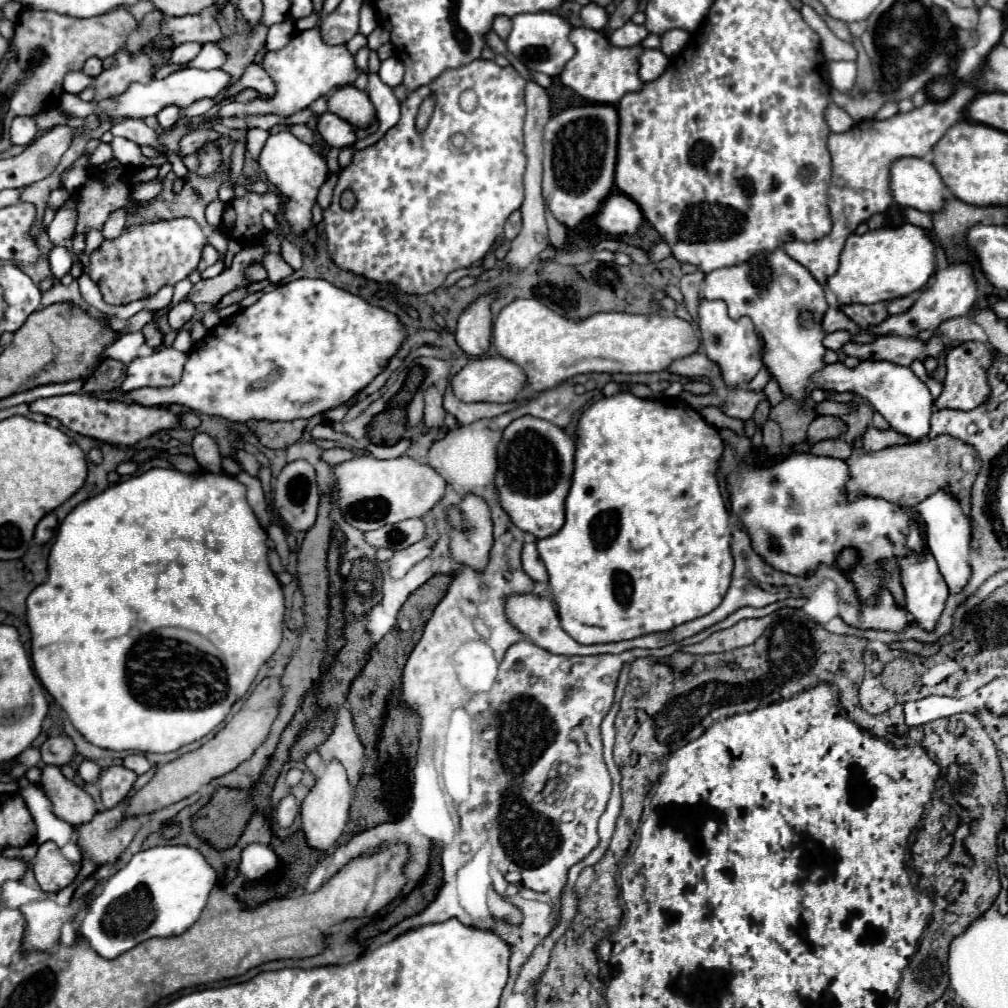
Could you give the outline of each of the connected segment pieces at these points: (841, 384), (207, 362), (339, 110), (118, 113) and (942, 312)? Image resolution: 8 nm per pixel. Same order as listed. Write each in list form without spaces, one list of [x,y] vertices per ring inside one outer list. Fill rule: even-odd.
[[[861,361],[857,367],[847,367],[843,363],[827,365],[823,371],[813,375],[811,389],[829,389],[829,391],[853,391],[867,399],[885,421],[899,433],[919,441],[929,433],[929,419],[933,413],[933,397],[927,385],[911,371],[891,361]]]
[[[297,279],[297,281],[289,281],[285,283],[283,287],[277,287],[269,293],[263,293],[263,297],[239,311],[237,315],[225,319],[223,323],[219,323],[217,327],[213,327],[211,331],[207,331],[207,335],[195,343],[193,351],[189,353],[189,359],[185,363],[185,369],[183,369],[183,377],[177,385],[169,387],[169,389],[153,389],[153,387],[145,387],[145,389],[133,389],[129,393],[123,393],[123,397],[131,399],[133,403],[139,403],[139,405],[145,405],[145,407],[163,407],[163,405],[183,405],[191,411],[197,411],[197,413],[207,413],[207,415],[217,415],[217,417],[223,417],[223,419],[229,419],[233,423],[245,423],[249,419],[267,419],[267,421],[293,421],[293,419],[309,419],[313,415],[319,415],[319,413],[325,413],[333,407],[339,407],[343,403],[347,403],[349,399],[353,399],[361,389],[365,389],[389,363],[389,359],[403,347],[403,343],[407,341],[407,327],[401,323],[401,319],[395,315],[395,313],[389,313],[381,307],[375,307],[371,303],[367,303],[363,297],[359,295],[353,295],[345,289],[339,289],[335,287],[333,283],[329,281],[323,281],[323,279]]]
[[[353,85],[341,87],[329,97],[329,111],[359,129],[365,129],[375,121],[375,107],[369,95]]]
[[[185,67],[181,71],[171,73],[165,79],[153,77],[149,83],[133,83],[121,97],[109,97],[101,101],[81,101],[77,95],[63,93],[61,97],[61,109],[65,109],[73,117],[97,117],[99,121],[109,121],[109,119],[145,119],[151,115],[157,115],[163,107],[167,105],[177,105],[181,109],[189,107],[193,101],[203,99],[203,97],[215,97],[221,89],[225,89],[229,83],[229,75],[223,73],[221,69],[215,71],[203,71],[195,67]]]
[[[967,261],[961,263],[947,263],[945,267],[941,267],[935,273],[933,283],[917,297],[915,305],[903,313],[903,315],[891,315],[887,321],[883,321],[877,329],[873,329],[877,335],[917,335],[923,329],[937,329],[941,321],[949,319],[949,317],[957,317],[957,315],[965,315],[977,299],[977,281],[975,281],[975,273],[973,267]]]

